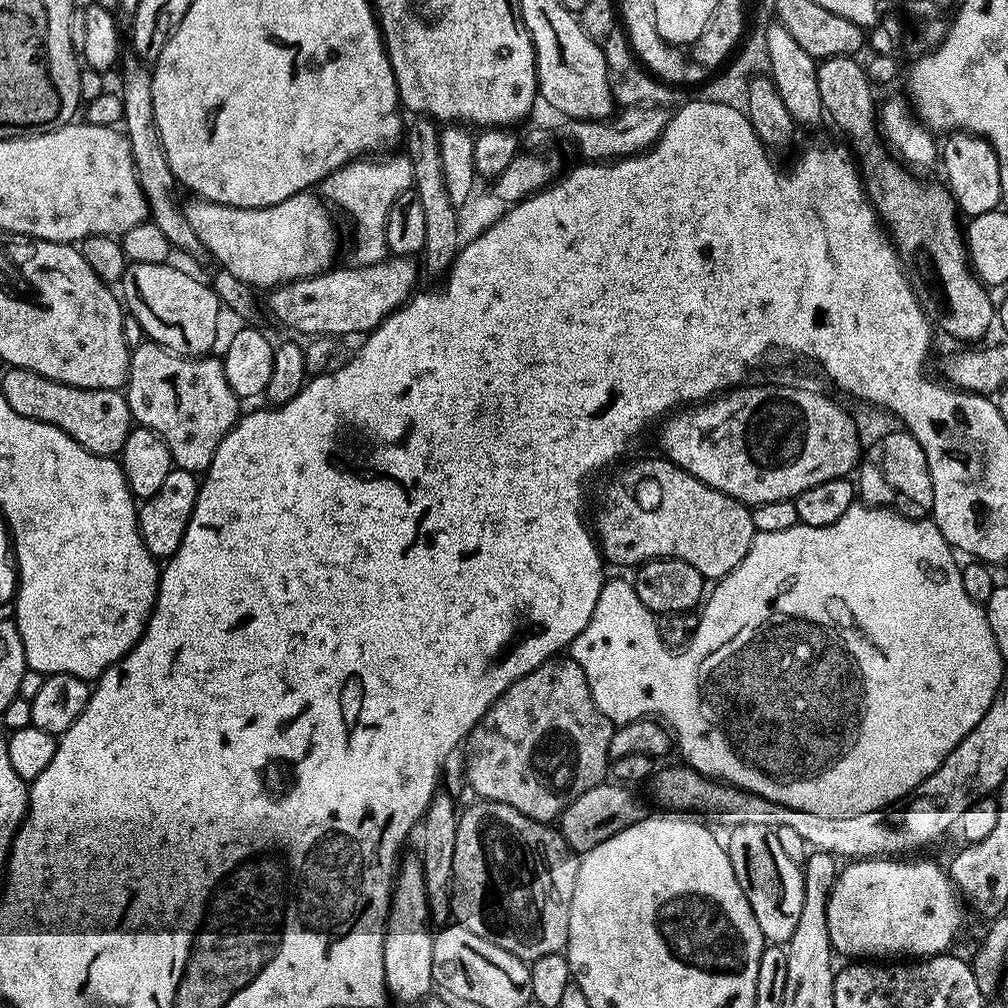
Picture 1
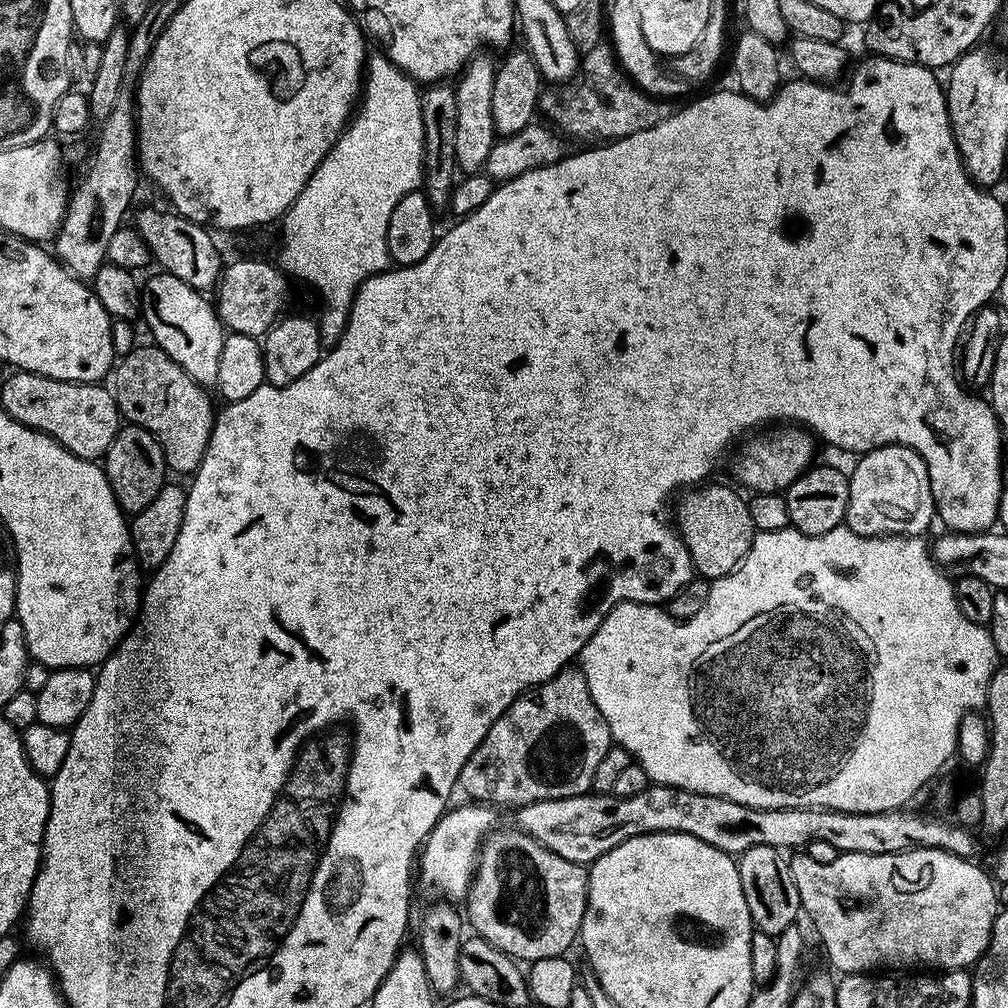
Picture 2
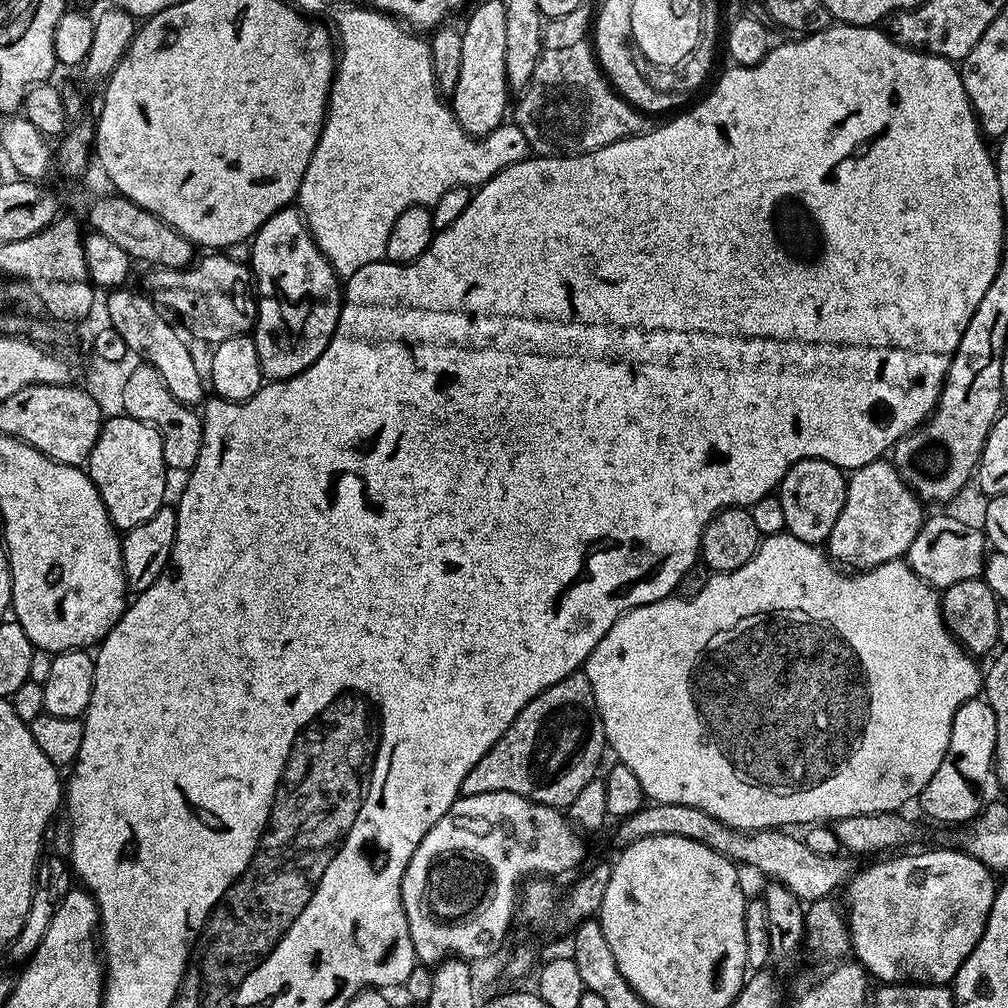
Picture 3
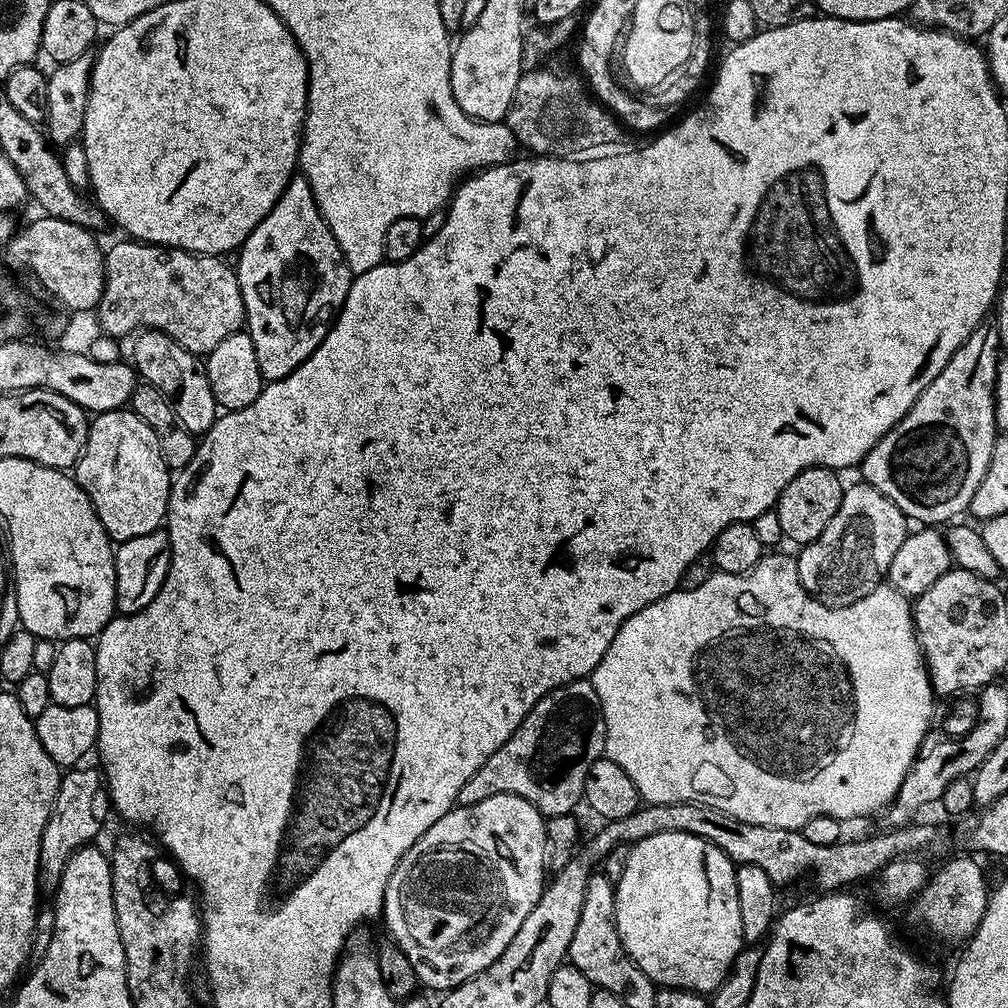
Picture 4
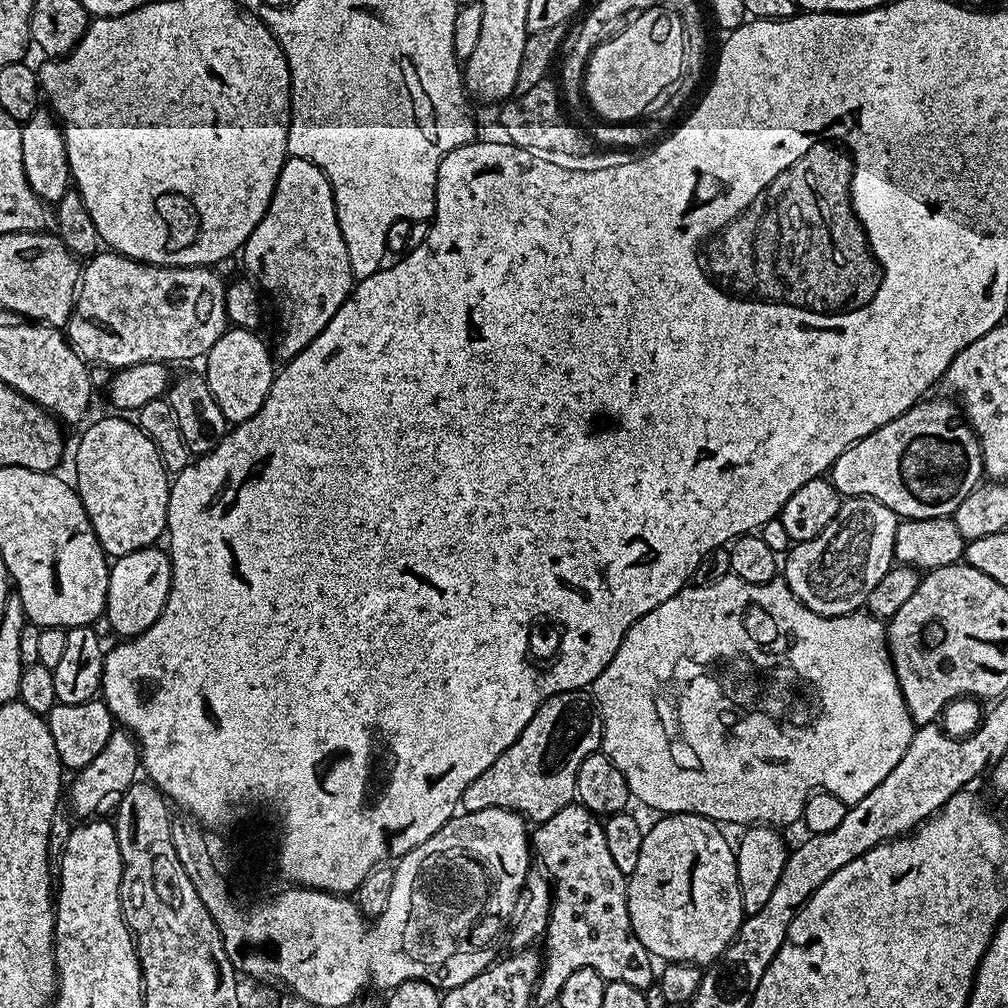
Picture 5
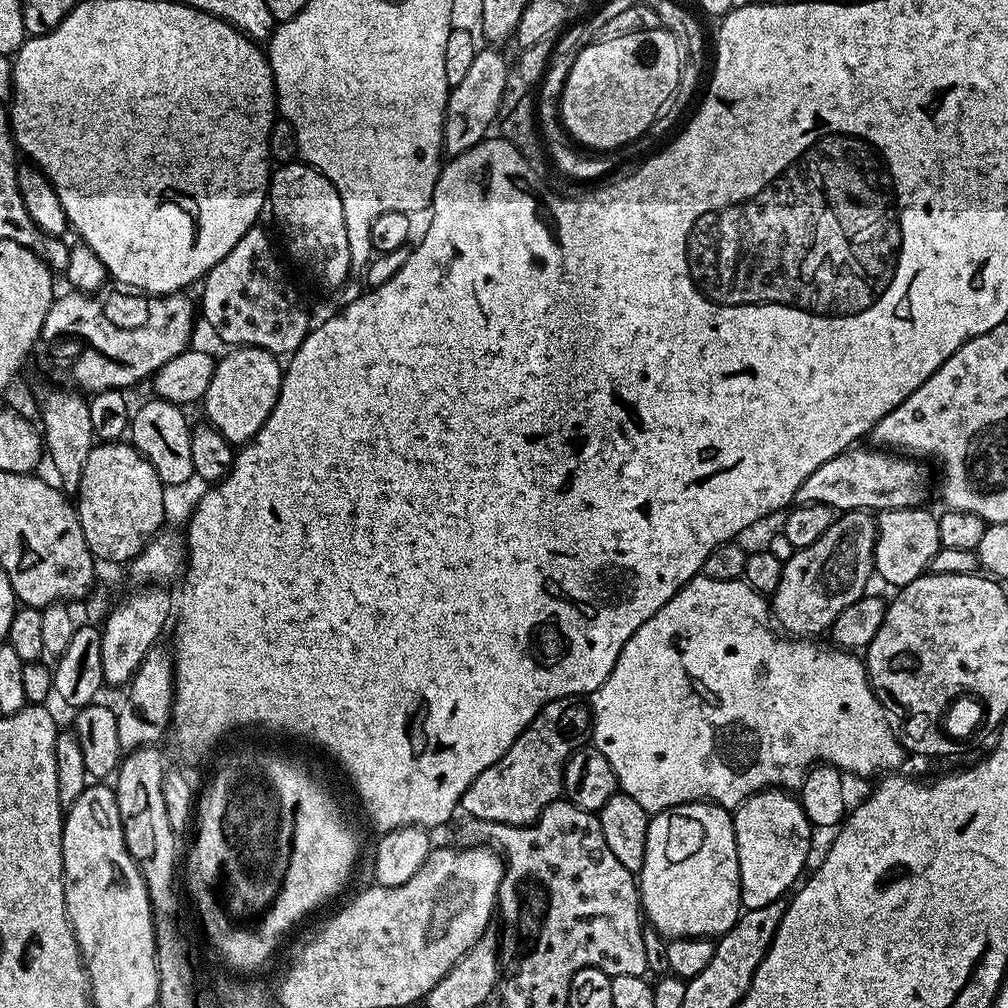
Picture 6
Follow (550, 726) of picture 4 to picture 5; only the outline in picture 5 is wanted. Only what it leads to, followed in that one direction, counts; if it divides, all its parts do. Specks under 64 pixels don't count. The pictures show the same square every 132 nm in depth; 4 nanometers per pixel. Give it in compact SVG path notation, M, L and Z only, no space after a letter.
M583 691L563 692L554 694L549 700L543 700L538 707L534 718L526 722L526 730L518 734L518 738L506 751L494 762L494 766L486 766L470 786L462 794L459 807L465 812L477 812L478 810L490 810L491 808L505 808L511 812L517 812L525 821L533 825L546 822L558 814L567 804L576 800L576 779L578 778L578 766L590 754L601 751L604 743L604 723L600 721L599 711L591 699L584 697Z

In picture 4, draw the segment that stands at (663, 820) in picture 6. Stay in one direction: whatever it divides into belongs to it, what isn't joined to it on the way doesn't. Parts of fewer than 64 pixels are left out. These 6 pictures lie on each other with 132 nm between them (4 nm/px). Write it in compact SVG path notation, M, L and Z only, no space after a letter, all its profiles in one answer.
M671 832L670 834L654 834L654 838L642 838L637 844L631 845L626 858L626 870L622 870L622 878L615 881L616 890L616 929L618 938L626 950L626 954L639 966L642 974L646 974L661 988L685 988L694 992L711 994L717 986L728 977L732 963L741 948L745 947L742 934L742 913L738 910L738 882L736 881L737 865L718 846L708 844L702 838L694 838L694 834Z

